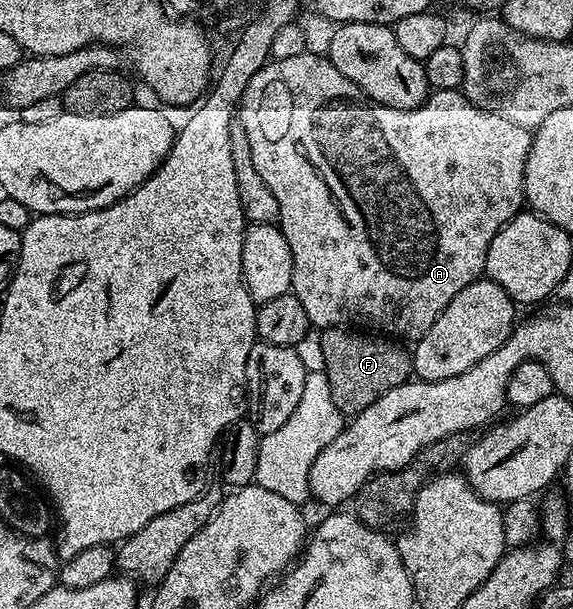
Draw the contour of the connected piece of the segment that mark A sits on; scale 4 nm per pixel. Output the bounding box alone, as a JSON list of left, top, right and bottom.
[238,51,532,343]

